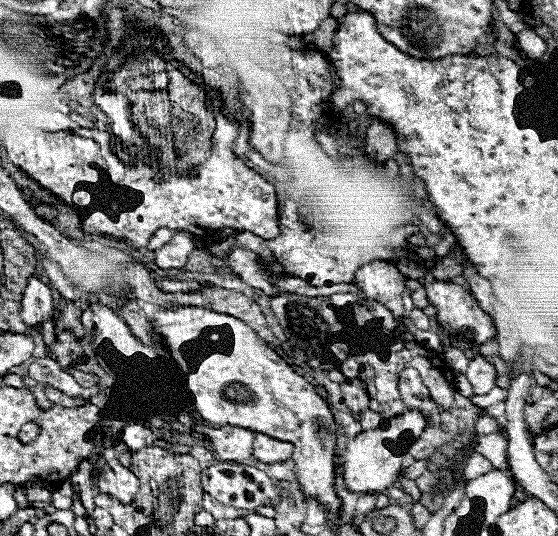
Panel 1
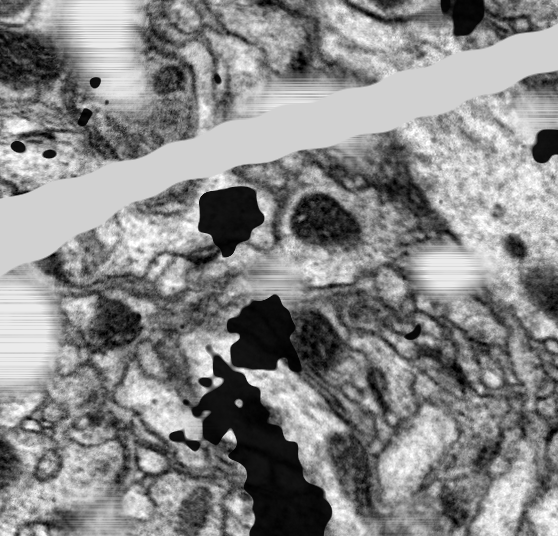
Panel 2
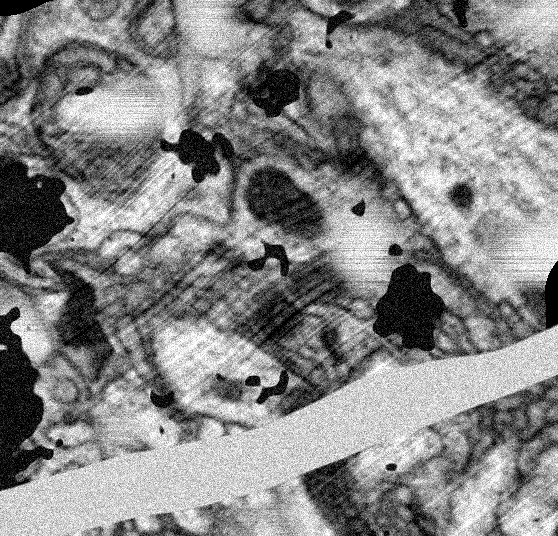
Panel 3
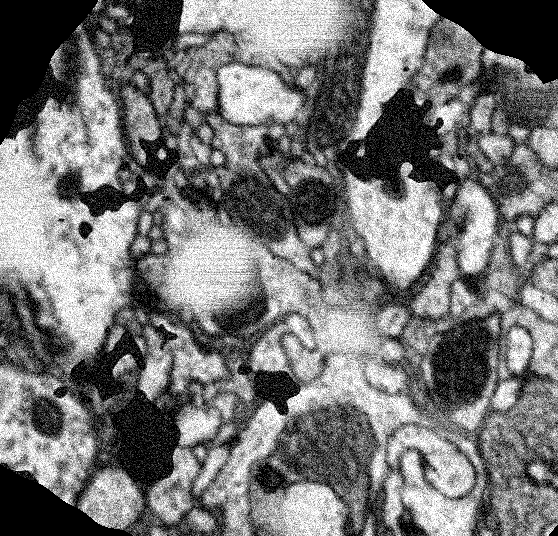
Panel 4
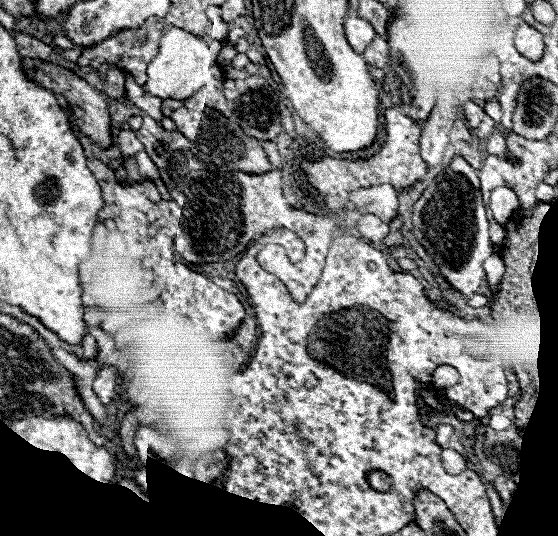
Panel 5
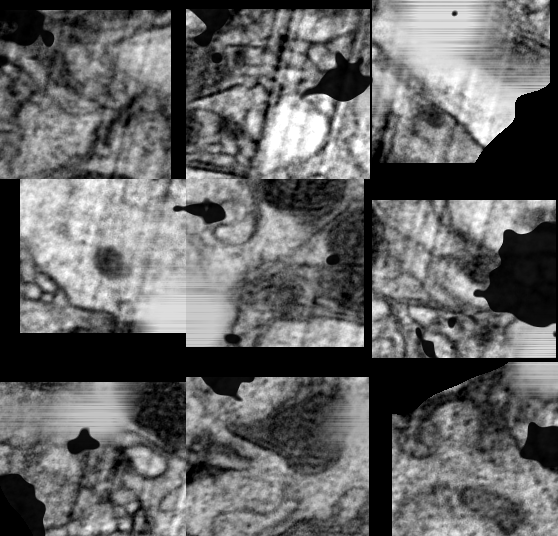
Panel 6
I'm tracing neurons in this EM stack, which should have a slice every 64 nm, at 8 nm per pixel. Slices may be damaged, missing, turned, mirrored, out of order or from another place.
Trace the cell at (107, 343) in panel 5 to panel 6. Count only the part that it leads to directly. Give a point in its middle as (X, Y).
(97, 88)

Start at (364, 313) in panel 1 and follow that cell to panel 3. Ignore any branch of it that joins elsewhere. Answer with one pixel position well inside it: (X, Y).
(361, 307)

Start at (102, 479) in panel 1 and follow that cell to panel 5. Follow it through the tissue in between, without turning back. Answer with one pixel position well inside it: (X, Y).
(486, 85)

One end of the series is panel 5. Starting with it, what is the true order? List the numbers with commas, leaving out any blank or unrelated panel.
5, 6, 4, 3, 2, 1

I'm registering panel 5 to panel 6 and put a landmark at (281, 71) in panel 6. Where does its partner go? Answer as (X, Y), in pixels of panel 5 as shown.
(147, 109)

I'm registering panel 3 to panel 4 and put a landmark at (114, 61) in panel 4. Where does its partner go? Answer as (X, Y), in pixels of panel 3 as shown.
(515, 330)

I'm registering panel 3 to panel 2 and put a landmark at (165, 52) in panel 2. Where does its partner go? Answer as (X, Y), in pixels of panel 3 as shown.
(132, 74)

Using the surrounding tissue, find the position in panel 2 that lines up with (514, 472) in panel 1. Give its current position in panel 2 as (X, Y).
(534, 469)

